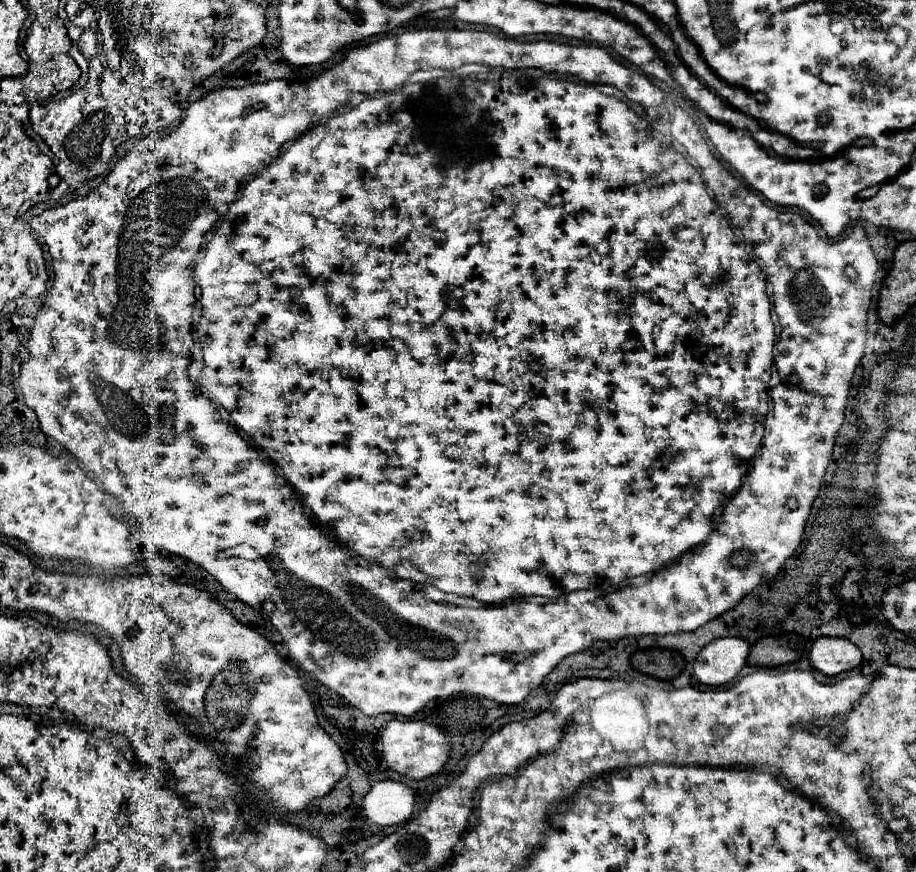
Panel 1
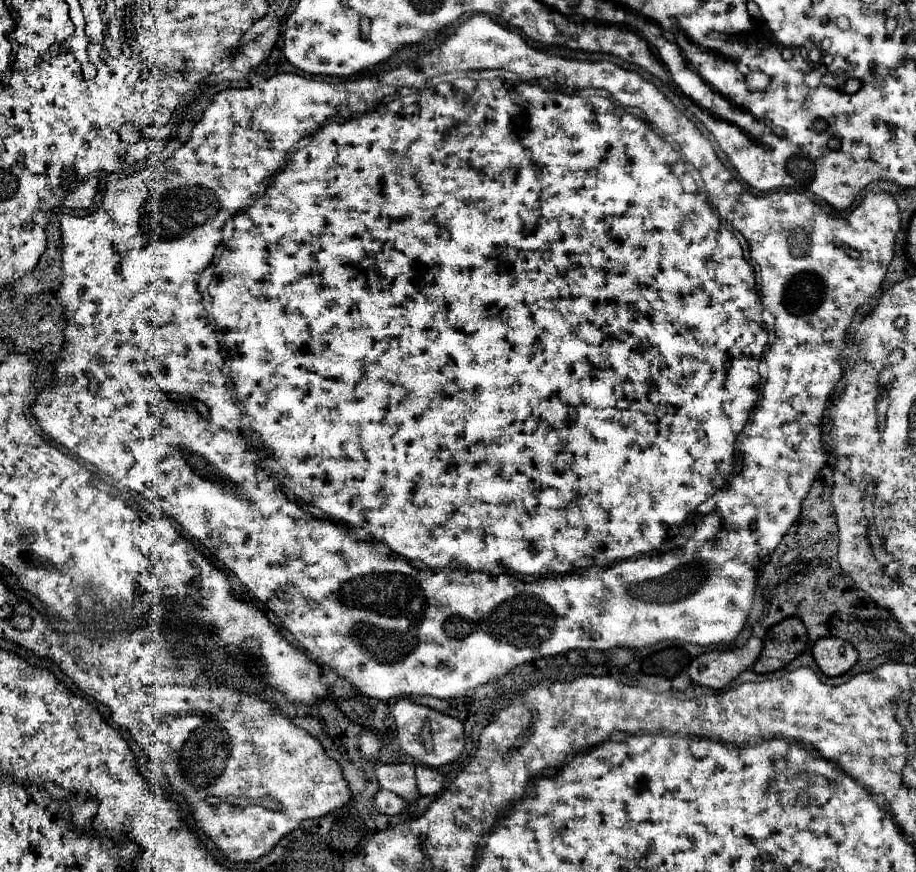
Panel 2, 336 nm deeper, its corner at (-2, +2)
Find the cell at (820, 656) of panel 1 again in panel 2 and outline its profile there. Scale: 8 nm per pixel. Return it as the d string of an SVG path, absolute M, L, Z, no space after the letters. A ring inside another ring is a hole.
M823 637L813 645L813 657L827 677L847 673L857 663L857 651L839 637Z

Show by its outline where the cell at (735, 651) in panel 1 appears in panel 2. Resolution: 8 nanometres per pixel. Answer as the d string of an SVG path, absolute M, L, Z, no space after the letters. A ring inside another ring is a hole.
M751 637L739 649L727 651L709 651L697 655L689 665L689 675L697 685L707 685L713 689L723 689L729 685L739 673L747 671L763 649L763 641Z

